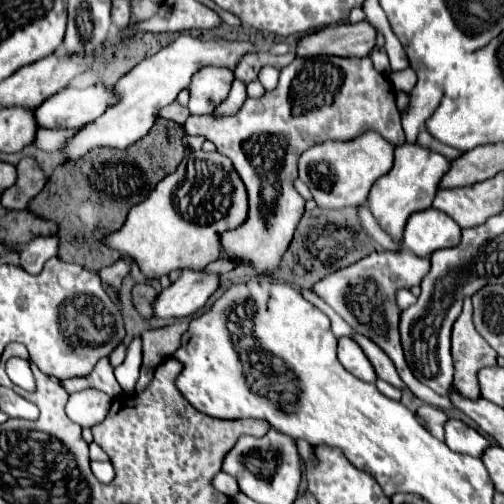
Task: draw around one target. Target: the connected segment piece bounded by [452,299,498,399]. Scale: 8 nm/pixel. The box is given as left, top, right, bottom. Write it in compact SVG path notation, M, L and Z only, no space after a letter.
M464 301L464 309L452 329L452 357L454 357L454 387L464 397L480 397L478 373L486 367L498 365L498 353L480 337L472 323L472 301Z

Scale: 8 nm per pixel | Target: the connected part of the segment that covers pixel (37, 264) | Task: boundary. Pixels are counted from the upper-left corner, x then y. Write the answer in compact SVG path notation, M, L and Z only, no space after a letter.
M36 237L20 249L20 267L30 275L38 275L44 263L58 253L58 237Z

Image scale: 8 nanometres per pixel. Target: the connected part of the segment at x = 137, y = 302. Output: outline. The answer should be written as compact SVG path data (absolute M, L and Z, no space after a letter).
M140 283L140 285L132 287L132 305L140 313L140 317L144 317L144 319L152 317L152 307L150 305L152 305L152 299L156 295L158 293L148 283Z

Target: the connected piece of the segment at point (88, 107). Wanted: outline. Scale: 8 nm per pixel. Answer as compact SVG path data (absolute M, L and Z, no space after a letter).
M90 85L84 89L66 87L48 97L34 113L40 129L76 129L100 117L104 107L112 105L110 87Z

